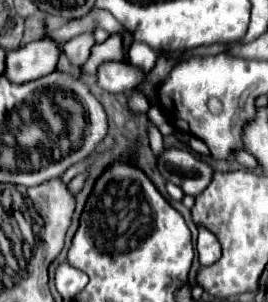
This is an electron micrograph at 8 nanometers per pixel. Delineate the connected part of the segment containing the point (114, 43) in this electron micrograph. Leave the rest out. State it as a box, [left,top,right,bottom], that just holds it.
[83,34,125,74]

